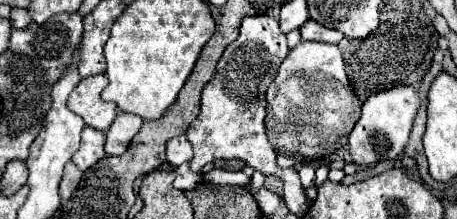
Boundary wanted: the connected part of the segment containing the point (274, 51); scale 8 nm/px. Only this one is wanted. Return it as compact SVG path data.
M244 17L238 39L224 49L214 77L202 91L200 115L186 131L186 137L192 143L194 151L194 157L190 161L192 171L198 173L206 163L212 163L216 159L242 159L246 165L264 175L276 175L280 171L276 167L276 153L264 133L264 93L288 51L290 49L286 45L286 35L282 33L274 17Z

